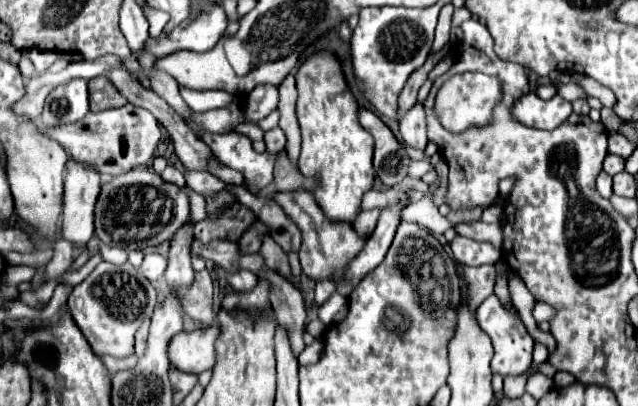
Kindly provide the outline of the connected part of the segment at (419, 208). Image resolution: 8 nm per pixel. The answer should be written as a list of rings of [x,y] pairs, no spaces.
[[[439,181],[431,185],[429,193],[427,193],[427,195],[425,195],[421,201],[408,205],[402,211],[401,219],[403,221],[413,222],[421,225],[421,227],[429,229],[431,233],[443,235],[447,229],[453,229],[453,227],[457,227],[457,225],[451,225],[451,221],[449,221],[447,217],[443,217],[443,215],[441,215],[441,213],[435,209],[435,205],[433,205],[431,197],[433,197],[433,191],[437,189],[437,185],[439,185]]]

